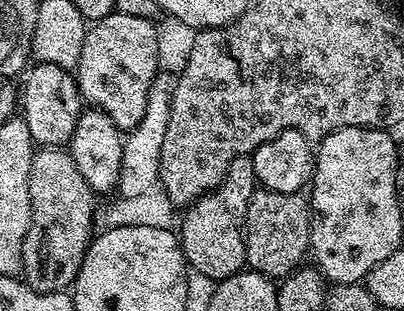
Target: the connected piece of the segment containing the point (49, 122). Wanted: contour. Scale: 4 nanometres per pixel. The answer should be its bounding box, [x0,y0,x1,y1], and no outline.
[21,62,85,148]

